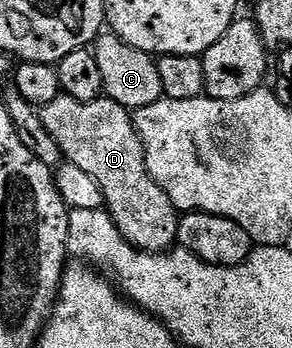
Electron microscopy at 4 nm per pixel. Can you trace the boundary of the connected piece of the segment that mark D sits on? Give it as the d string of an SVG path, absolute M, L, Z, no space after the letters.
M60 95L48 105L42 106L41 112L45 127L49 135L57 139L64 158L70 164L81 167L81 171L87 172L92 179L97 179L103 192L106 212L111 214L124 239L144 253L161 253L172 248L179 236L181 214L169 199L169 195L165 195L163 188L149 175L143 141L135 129L132 114L125 107L121 107L121 103L111 101L106 95L89 103L81 103L72 97Z

